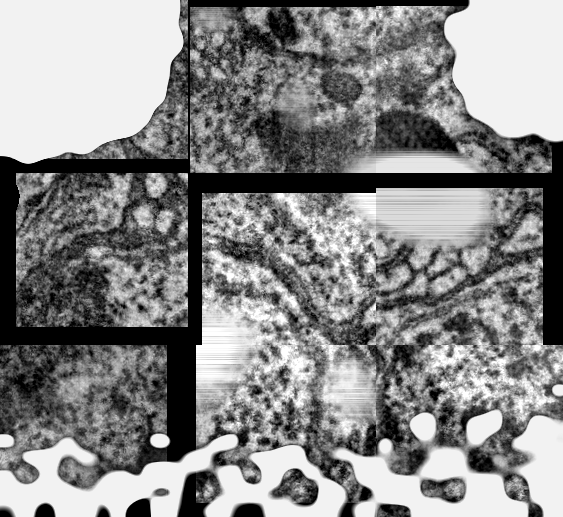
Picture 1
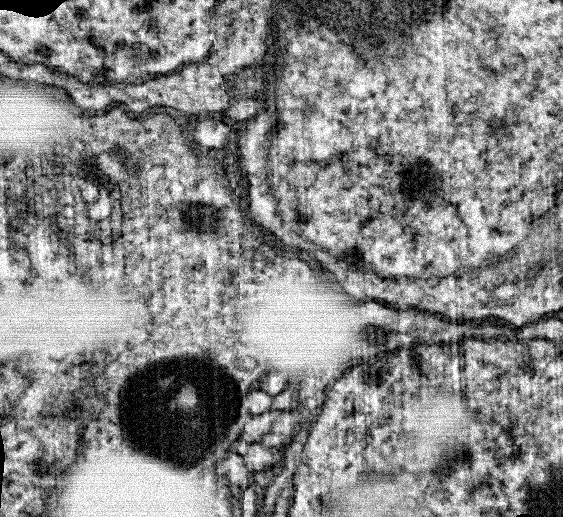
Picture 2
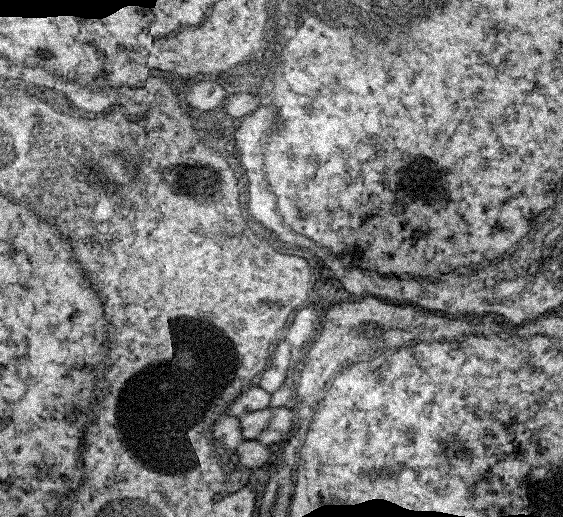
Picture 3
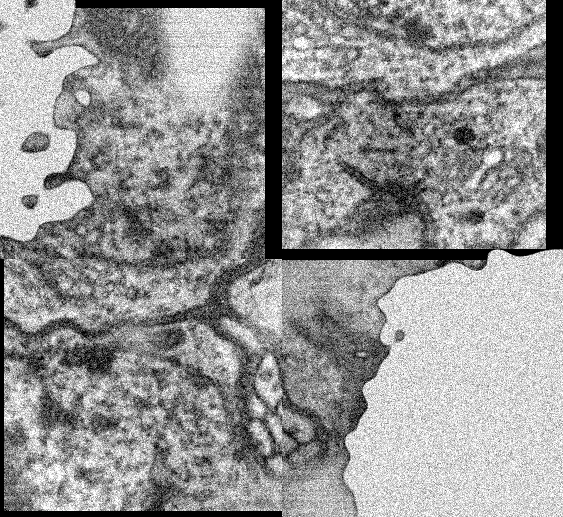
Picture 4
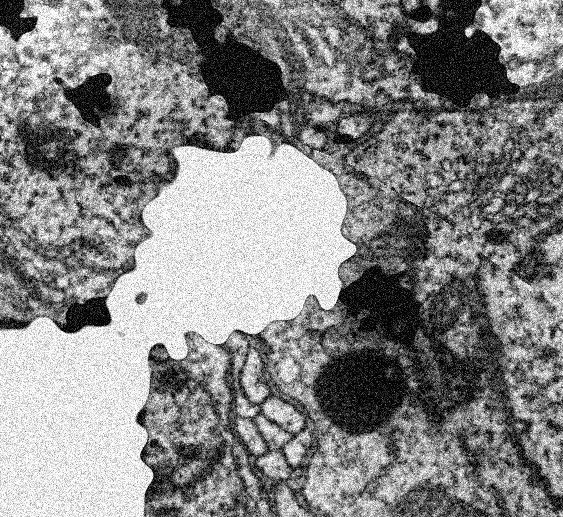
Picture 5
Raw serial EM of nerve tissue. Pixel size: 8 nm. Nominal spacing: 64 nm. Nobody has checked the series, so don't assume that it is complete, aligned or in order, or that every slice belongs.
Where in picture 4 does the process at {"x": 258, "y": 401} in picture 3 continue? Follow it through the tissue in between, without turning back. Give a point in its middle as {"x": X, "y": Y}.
{"x": 301, "y": 430}

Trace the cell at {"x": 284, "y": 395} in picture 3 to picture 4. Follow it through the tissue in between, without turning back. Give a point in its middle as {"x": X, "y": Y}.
{"x": 255, "y": 410}

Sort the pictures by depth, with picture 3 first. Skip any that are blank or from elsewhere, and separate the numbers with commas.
3, 2, 1, 5, 4

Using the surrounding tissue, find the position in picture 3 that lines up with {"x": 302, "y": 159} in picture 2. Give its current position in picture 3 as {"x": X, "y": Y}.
{"x": 302, "y": 156}

